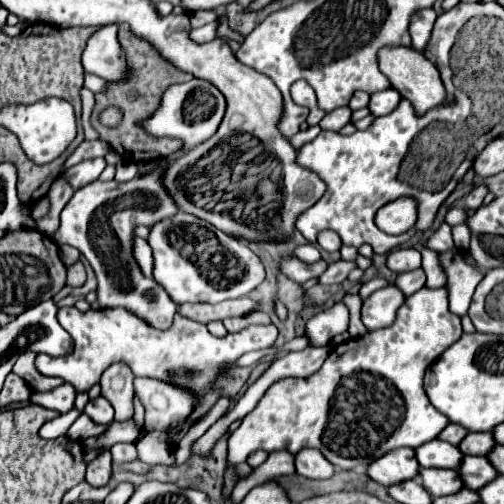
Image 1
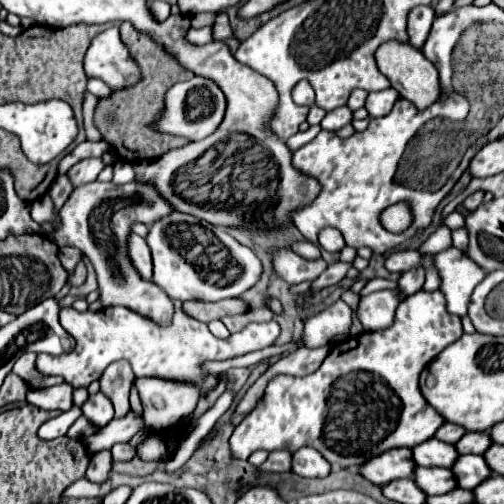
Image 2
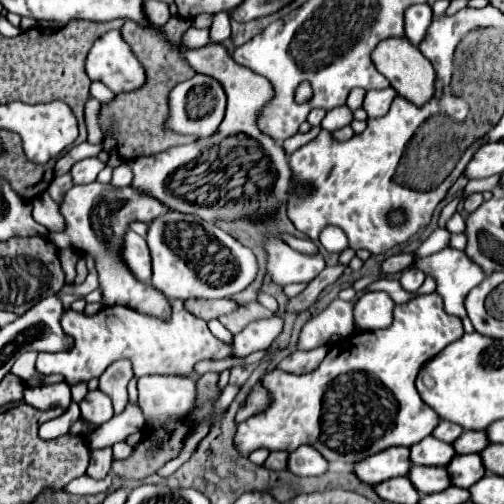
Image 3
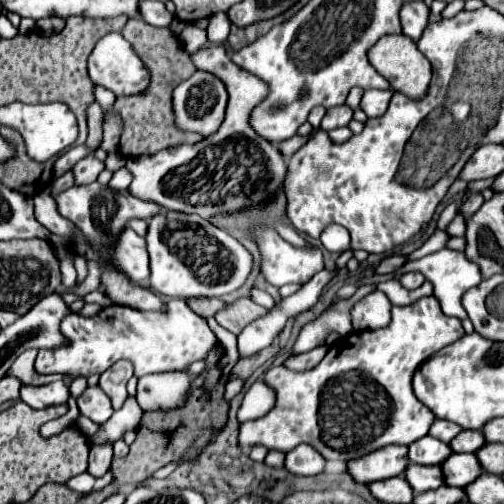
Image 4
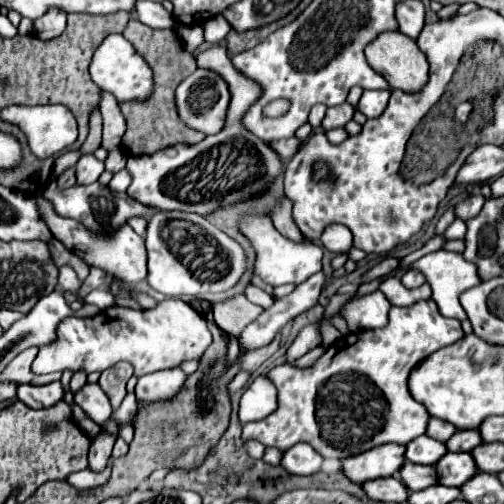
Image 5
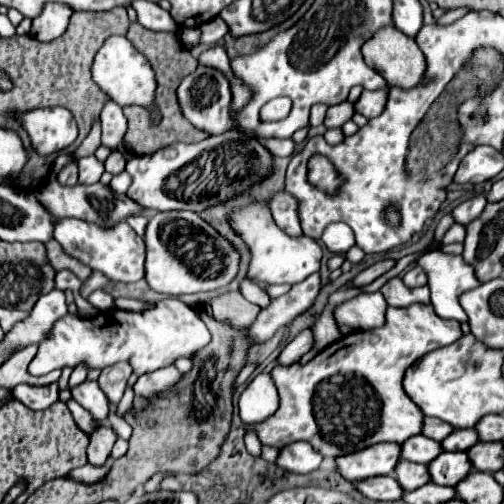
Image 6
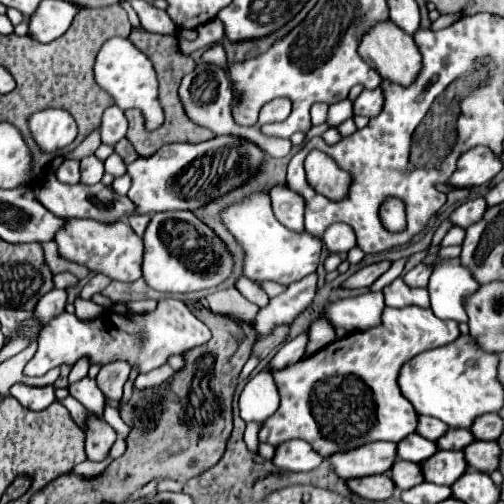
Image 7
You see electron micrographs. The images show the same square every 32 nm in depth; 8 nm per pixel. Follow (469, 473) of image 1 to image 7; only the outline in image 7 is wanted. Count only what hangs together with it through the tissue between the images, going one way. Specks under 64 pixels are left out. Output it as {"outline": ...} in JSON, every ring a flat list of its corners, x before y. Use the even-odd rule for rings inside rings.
{"outline":[[438,450,430,460,422,464,424,478,432,484,452,486,466,470,468,462,464,460,464,452,456,450]]}

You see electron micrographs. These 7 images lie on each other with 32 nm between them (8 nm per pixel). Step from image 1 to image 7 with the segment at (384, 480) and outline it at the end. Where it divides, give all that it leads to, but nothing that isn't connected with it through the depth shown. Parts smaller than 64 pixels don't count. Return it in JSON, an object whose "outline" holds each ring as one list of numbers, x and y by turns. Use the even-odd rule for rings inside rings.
{"outline":[[388,442,366,444,350,452,334,454,330,460,334,472,346,480,388,474,392,470,392,464,396,462,396,444]]}

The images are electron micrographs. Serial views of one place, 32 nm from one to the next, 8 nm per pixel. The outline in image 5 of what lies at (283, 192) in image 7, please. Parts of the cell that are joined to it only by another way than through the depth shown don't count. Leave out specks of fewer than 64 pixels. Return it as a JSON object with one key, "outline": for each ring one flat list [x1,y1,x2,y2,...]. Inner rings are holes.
{"outline":[[286,198,282,202,280,208,276,208,274,212,274,224,276,224,276,230,282,234,282,236,288,236,288,240,296,240,296,244,304,242,302,238,302,232,296,228,296,224,292,222,292,216,290,216,290,200]]}

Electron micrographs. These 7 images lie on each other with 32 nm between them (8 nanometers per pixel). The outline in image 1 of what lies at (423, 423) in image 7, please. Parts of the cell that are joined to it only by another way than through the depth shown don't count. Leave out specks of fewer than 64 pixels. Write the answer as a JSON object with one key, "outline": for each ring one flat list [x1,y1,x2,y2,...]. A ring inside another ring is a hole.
{"outline":[[448,424,448,426,442,430,440,440,446,440,446,442,458,446,460,440,464,440,466,434,468,434,468,430,466,430,464,426,460,426,460,424]]}

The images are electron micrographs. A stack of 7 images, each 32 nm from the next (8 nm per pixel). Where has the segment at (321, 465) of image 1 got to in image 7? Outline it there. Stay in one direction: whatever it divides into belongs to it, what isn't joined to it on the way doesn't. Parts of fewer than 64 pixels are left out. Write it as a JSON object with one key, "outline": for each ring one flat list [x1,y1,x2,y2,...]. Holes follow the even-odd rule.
{"outline":[[290,440,276,448,276,456,272,460,278,468,290,472,310,472,320,466,322,456,312,452,312,446,304,444,304,440]]}

